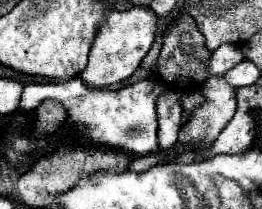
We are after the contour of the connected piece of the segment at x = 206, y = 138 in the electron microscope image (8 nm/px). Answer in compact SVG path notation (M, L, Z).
M224 74L210 76L202 84L202 94L206 102L192 112L190 122L178 134L180 142L194 142L198 150L210 148L236 112L236 88L226 82Z

